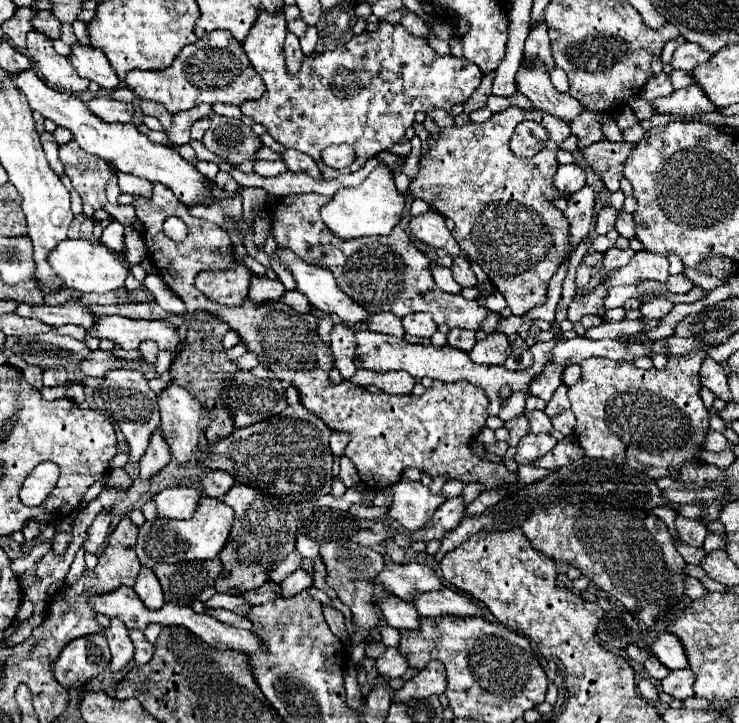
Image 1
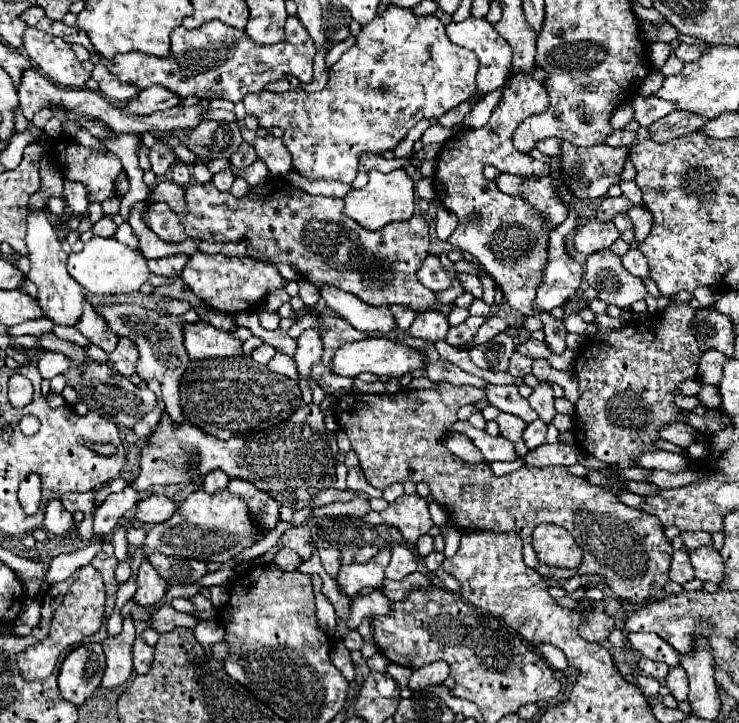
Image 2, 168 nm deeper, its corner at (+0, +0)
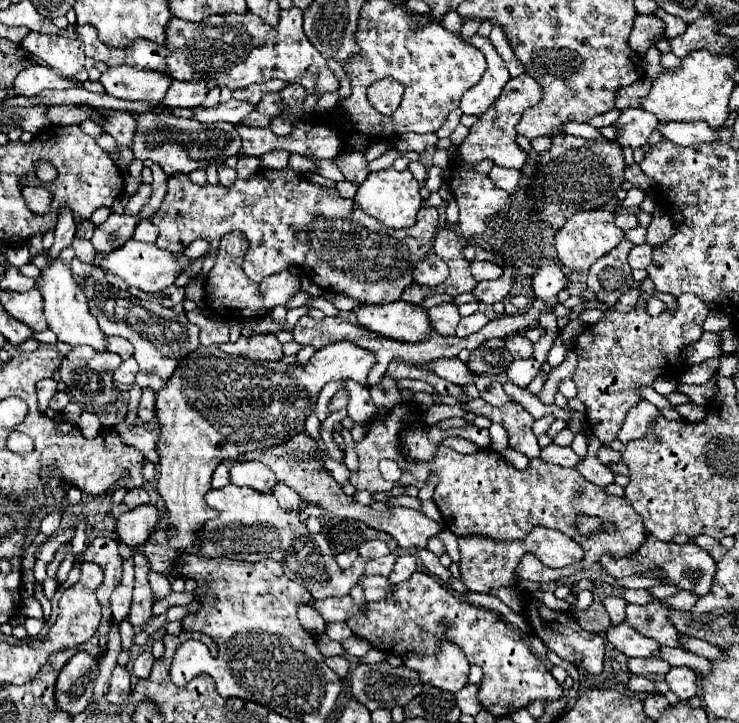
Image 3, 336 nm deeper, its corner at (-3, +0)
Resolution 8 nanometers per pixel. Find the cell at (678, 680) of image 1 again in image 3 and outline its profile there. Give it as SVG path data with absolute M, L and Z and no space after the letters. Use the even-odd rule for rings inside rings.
M670 668L670 672L666 674L666 684L670 686L670 690L680 698L680 700L688 700L692 696L696 696L698 692L698 676L694 670L690 668Z

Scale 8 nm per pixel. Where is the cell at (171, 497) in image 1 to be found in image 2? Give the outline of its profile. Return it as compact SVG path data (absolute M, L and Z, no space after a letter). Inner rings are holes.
M153 494L153 496L139 500L139 504L135 506L135 512L133 512L133 520L137 526L143 526L143 524L151 526L151 524L169 520L175 510L177 510L177 506L171 498Z

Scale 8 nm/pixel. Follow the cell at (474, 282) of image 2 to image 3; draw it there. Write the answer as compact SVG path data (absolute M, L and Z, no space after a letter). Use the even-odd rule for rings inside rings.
M506 268L506 272L498 278L498 280L490 280L490 282L478 282L474 288L474 296L484 302L484 304L494 304L498 300L504 300L504 296L510 292L512 288L512 280L516 276L516 268Z

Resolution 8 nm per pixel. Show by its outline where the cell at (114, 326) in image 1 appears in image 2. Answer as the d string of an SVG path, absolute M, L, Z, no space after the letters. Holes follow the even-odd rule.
M197 320L193 324L185 322L185 348L191 360L215 358L215 356L241 356L243 342L233 334L211 326L207 320Z

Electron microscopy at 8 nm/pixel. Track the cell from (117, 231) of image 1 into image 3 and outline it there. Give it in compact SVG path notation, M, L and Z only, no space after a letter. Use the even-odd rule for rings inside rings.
M140 220L138 224L136 224L136 230L134 230L134 240L140 240L140 242L154 242L156 240L156 236L158 236L158 232L156 232L156 228L152 228L152 224L148 224L148 220Z

